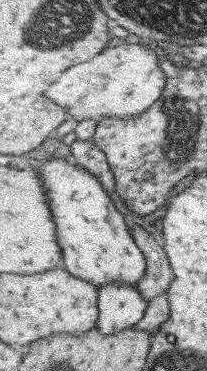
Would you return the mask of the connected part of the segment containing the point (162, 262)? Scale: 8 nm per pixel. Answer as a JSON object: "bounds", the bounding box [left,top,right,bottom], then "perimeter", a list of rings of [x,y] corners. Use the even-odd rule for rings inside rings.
{"bounds":[131,224,176,302],"perimeter":[[[131,224],[131,228],[133,228],[132,235],[135,237],[135,243],[139,245],[147,259],[147,277],[139,284],[139,289],[144,299],[150,302],[160,297],[160,293],[166,293],[172,285],[172,279],[176,277],[170,267],[166,250],[162,245],[158,245],[152,233],[148,233],[140,225]]]}

